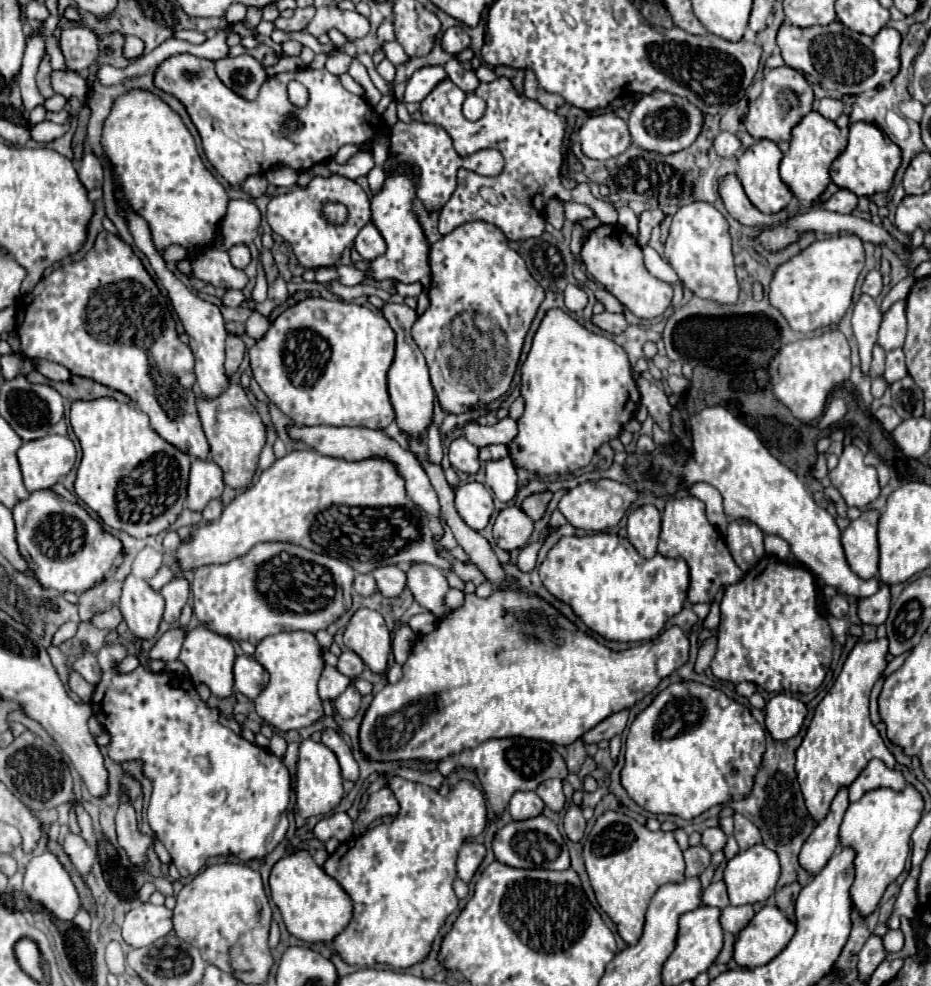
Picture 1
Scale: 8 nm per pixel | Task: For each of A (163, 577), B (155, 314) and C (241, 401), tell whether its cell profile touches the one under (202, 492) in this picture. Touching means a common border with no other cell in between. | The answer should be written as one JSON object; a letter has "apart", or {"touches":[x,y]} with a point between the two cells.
{"A":"apart","B":{"touches":[200,459]},"C":{"touches":[221,469]}}

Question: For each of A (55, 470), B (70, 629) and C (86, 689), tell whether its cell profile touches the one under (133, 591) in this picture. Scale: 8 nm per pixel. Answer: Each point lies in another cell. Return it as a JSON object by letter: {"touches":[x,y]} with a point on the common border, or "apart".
{"A":"apart","B":"apart","C":"apart"}

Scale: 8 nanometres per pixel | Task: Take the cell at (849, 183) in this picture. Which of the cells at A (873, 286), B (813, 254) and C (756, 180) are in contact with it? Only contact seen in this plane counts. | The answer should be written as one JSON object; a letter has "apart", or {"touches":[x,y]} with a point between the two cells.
{"A":"apart","B":"apart","C":"apart"}

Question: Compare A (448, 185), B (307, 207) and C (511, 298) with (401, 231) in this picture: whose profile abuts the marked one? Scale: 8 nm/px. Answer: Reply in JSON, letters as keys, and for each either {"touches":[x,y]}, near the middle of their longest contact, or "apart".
{"A":{"touches":[413,175]},"B":{"touches":[371,212]},"C":{"touches":[429,267]}}

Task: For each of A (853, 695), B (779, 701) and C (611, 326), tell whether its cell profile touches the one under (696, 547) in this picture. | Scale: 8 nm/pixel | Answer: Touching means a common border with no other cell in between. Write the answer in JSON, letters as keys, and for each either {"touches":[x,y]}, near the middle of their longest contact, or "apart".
{"A":"apart","B":"apart","C":"apart"}

